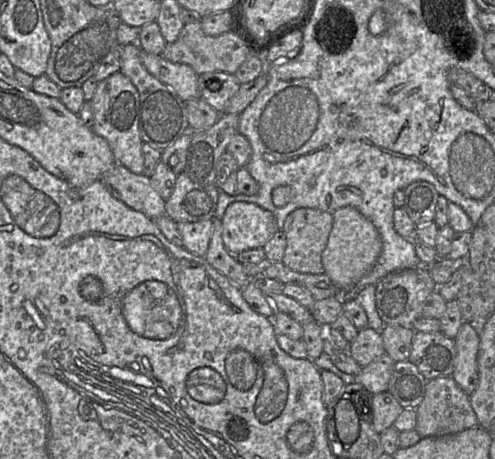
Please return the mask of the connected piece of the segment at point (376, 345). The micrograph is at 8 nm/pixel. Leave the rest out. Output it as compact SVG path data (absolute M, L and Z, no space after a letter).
M369 327L360 329L350 342L348 353L361 368L383 355L385 350L380 331Z

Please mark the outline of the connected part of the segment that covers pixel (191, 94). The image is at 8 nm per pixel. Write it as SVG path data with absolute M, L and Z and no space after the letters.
M141 50L141 61L147 71L172 88L183 101L198 98L199 75L188 65L166 60Z

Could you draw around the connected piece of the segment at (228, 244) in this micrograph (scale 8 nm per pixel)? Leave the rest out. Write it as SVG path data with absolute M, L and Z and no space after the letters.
M248 202L230 204L221 222L224 246L234 256L263 248L278 231L276 219L270 211Z

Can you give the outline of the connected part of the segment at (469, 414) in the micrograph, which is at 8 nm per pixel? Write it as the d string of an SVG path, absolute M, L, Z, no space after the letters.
M439 376L427 380L425 394L416 408L415 430L421 437L446 436L478 426L476 414L467 395L451 376Z

